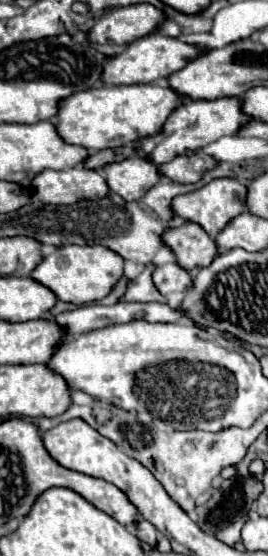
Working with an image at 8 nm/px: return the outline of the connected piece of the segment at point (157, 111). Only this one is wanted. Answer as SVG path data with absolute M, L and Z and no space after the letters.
M131 84L131 86L95 86L63 98L55 128L67 144L83 146L89 152L131 144L147 134L157 134L167 114L181 104L181 98L163 84Z

